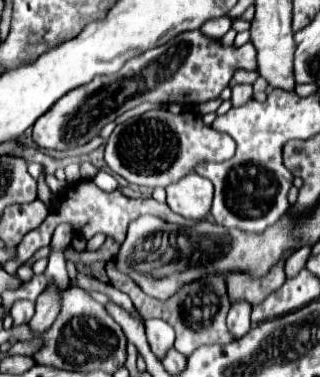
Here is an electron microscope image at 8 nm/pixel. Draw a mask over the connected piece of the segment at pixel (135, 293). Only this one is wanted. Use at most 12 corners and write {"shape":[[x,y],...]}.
{"shape":[[115,259],[111,285],[131,297],[143,319],[167,321],[175,347],[233,341],[223,273],[185,283],[161,301],[147,295]]}

